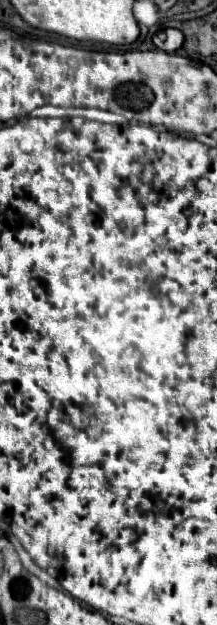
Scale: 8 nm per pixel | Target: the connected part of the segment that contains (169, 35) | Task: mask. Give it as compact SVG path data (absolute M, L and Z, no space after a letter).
M166 28L166 30L164 30L164 34L166 34L164 50L166 50L166 52L176 52L176 50L182 46L182 42L184 42L182 32L180 32L180 30L176 30L176 28Z

